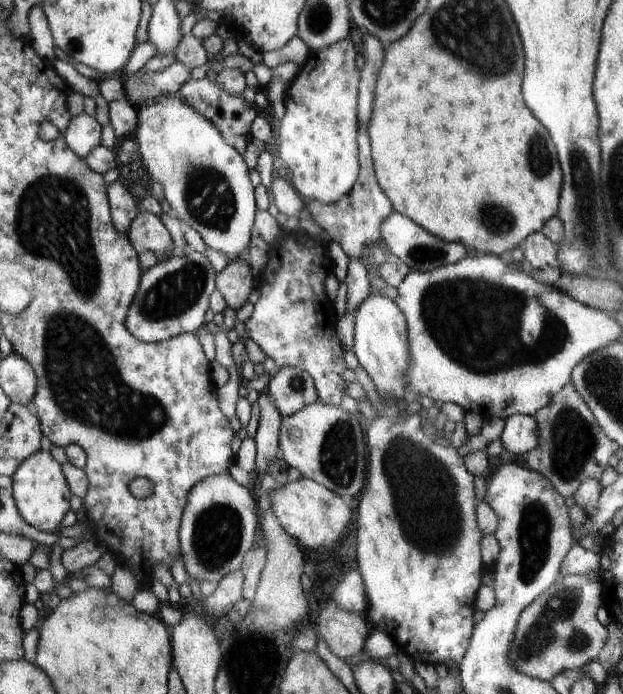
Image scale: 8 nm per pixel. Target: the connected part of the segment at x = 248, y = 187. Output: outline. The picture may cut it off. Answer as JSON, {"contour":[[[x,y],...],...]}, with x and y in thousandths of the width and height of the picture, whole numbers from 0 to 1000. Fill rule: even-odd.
{"contour":[[[284,141],[220,156],[217,202],[228,239],[260,265],[263,285],[295,327],[308,327],[331,354],[363,366],[368,378],[393,370],[416,301],[390,225],[315,157]]]}

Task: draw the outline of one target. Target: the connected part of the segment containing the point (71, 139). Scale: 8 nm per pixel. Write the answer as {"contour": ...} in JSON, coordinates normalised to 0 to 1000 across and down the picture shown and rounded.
{"contour":[[[135,161],[114,170],[101,195],[116,219],[136,229],[151,212],[162,207],[164,183],[152,170]]]}

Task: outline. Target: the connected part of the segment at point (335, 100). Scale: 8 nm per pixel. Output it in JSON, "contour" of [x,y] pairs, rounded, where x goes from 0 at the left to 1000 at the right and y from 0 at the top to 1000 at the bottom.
{"contour":[[[562,52],[528,63],[514,72],[498,72],[494,84],[457,128],[454,150],[457,164],[446,176],[446,225],[465,245],[464,261],[491,288],[520,294],[538,293],[559,280],[576,252],[576,213],[573,206],[573,144],[576,140],[578,102],[571,97],[568,62]]]}

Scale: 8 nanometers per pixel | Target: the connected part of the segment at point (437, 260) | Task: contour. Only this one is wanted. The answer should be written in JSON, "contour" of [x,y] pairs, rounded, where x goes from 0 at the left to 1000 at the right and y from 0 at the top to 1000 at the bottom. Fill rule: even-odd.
{"contour":[[[629,304],[610,324],[610,350],[618,360],[624,360],[636,372],[642,372],[660,390],[692,390],[729,380],[748,370],[750,357],[738,350],[721,350],[682,333],[668,320],[640,305]]]}

